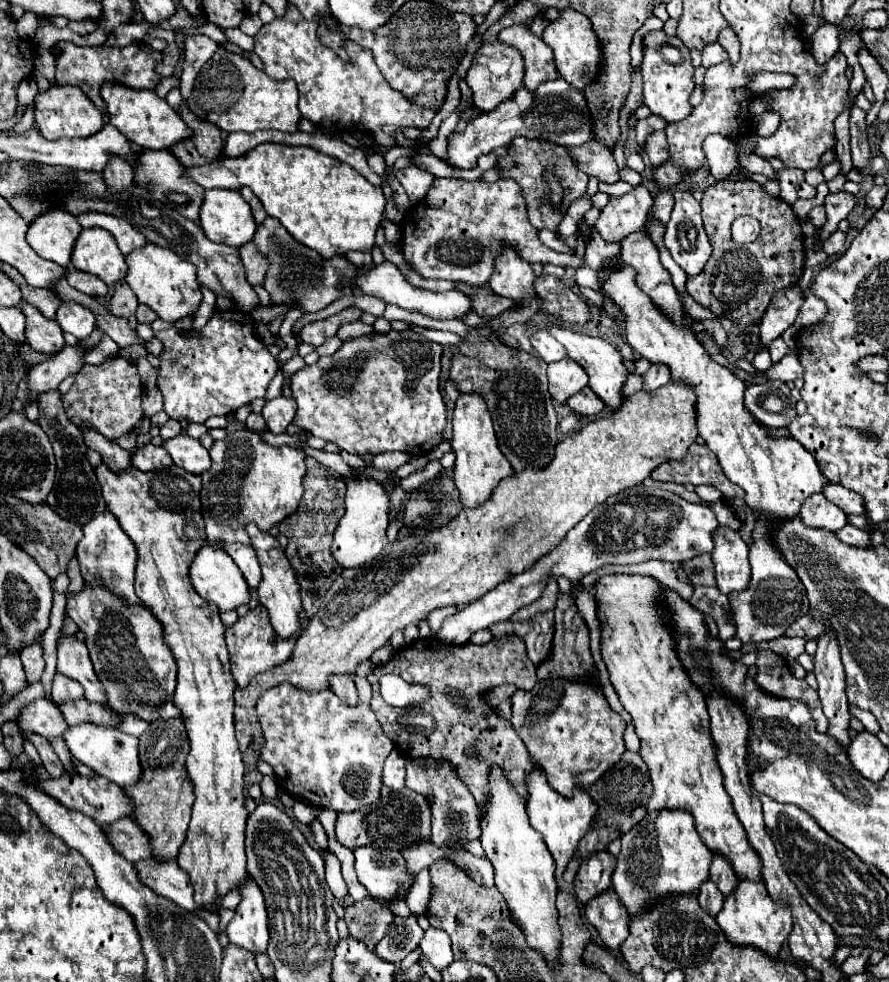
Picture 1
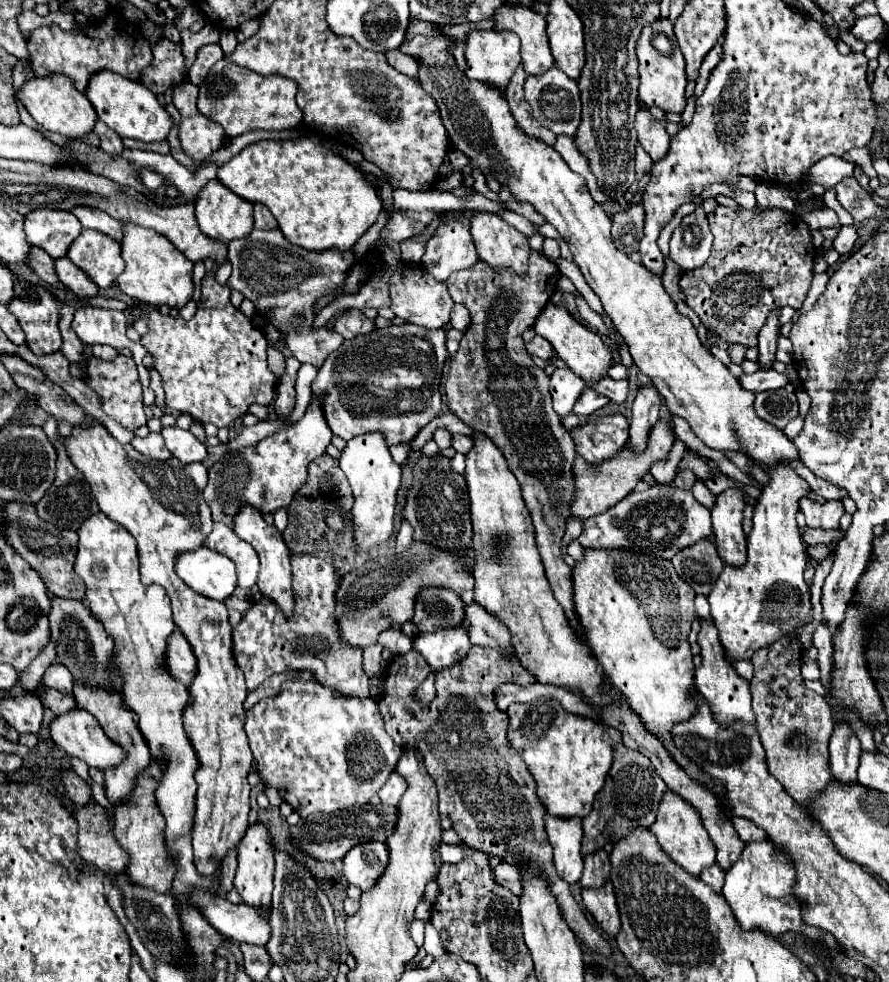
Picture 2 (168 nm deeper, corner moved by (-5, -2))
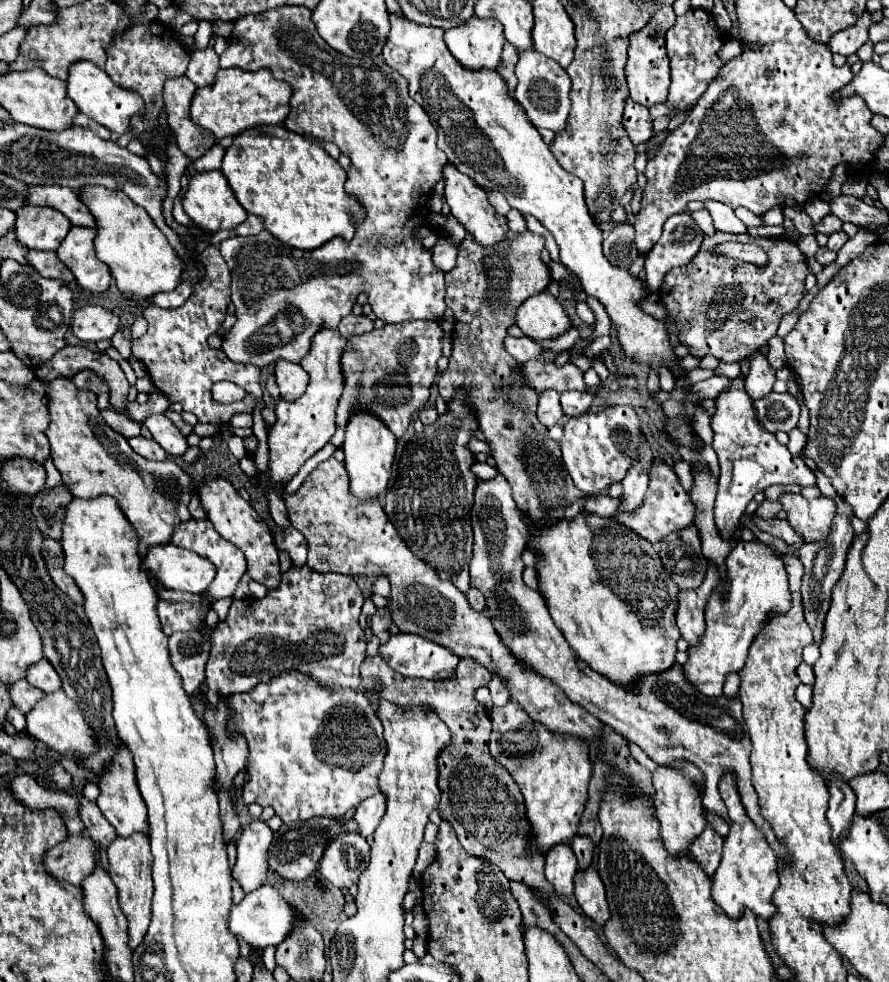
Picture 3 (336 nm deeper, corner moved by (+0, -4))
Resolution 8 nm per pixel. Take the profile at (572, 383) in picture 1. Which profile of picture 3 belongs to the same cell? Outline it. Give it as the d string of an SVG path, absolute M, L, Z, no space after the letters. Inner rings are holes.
M545 389L539 397L539 409L537 409L537 417L543 425L551 427L561 423L563 417L563 409L561 409L561 401L559 401L561 393L557 393L555 389Z

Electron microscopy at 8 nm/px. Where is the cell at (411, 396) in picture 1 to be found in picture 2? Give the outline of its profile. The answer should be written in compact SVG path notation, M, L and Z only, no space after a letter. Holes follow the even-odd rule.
M390 325L386 329L374 329L366 335L344 341L324 365L318 369L318 375L312 383L314 395L324 395L324 415L330 423L330 429L336 437L350 441L354 435L362 435L368 431L384 433L388 445L410 443L422 427L426 427L442 407L440 399L440 375L444 361L448 357L446 351L446 331L426 329L418 325Z

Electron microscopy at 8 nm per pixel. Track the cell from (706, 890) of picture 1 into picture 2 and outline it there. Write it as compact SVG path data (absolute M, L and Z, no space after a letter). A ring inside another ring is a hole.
M714 863L714 867L708 867L706 871L702 871L702 875L698 875L704 883L708 883L714 891L722 891L722 883L724 883L724 871L718 867L718 863Z

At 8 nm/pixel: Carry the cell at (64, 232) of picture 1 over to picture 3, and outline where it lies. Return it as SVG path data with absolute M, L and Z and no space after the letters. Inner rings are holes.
M25 205L25 209L17 211L15 235L27 249L55 251L69 229L69 219L57 209Z

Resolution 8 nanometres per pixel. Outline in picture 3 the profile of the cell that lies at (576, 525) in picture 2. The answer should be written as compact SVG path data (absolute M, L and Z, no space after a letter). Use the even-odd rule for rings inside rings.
M589 497L585 507L583 507L583 513L595 513L595 515L601 515L601 517L611 517L619 511L619 505L623 503L623 499L613 499L613 497Z

